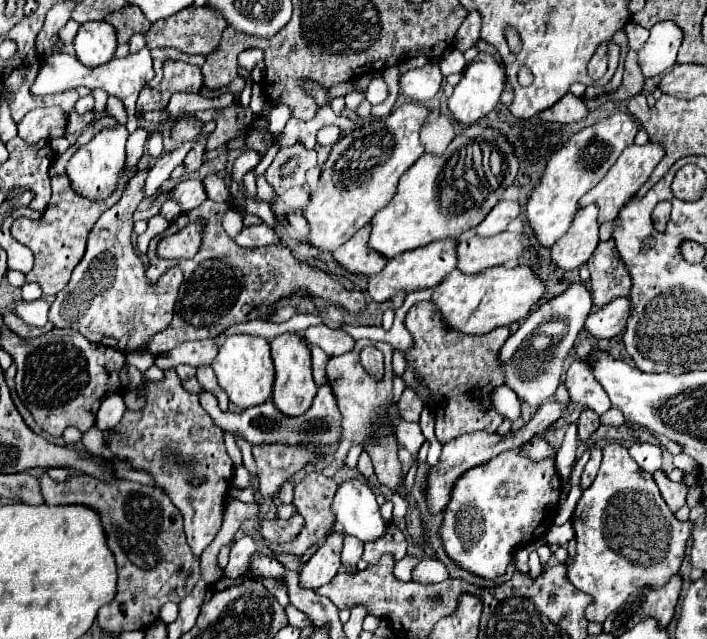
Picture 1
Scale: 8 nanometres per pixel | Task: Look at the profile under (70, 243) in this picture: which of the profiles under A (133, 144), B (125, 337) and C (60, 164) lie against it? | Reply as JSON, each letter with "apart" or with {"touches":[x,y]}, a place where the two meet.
{"A":{"touches":[127,171]},"B":{"touches":[89,234]},"C":{"touches":[57,174]}}

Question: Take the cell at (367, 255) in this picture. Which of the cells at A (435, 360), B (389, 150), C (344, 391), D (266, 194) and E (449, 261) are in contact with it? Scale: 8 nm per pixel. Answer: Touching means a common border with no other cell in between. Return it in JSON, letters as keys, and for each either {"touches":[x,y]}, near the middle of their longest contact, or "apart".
{"A":"apart","B":{"touches":[351,236]},"C":"apart","D":"apart","E":{"touches":[381,270]}}

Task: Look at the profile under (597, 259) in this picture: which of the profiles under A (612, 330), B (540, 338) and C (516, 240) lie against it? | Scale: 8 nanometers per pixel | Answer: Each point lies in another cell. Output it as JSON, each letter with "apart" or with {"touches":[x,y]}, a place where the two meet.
{"A":{"touches":[613,298]},"B":{"touches":[590,294]},"C":"apart"}

